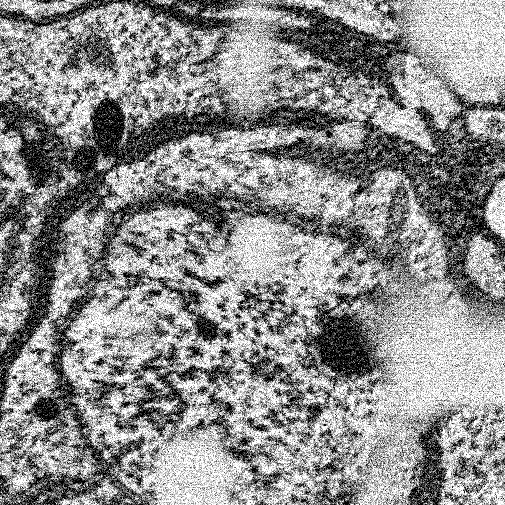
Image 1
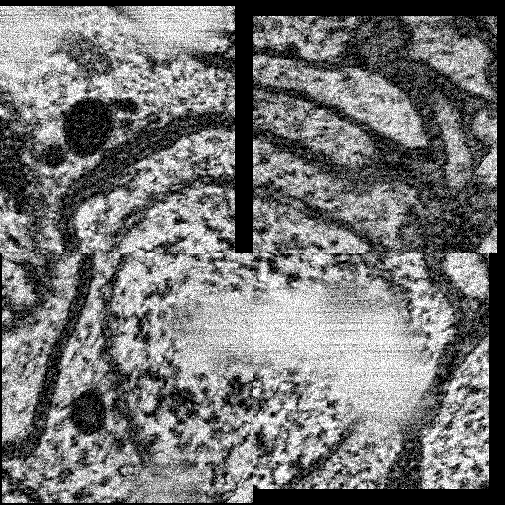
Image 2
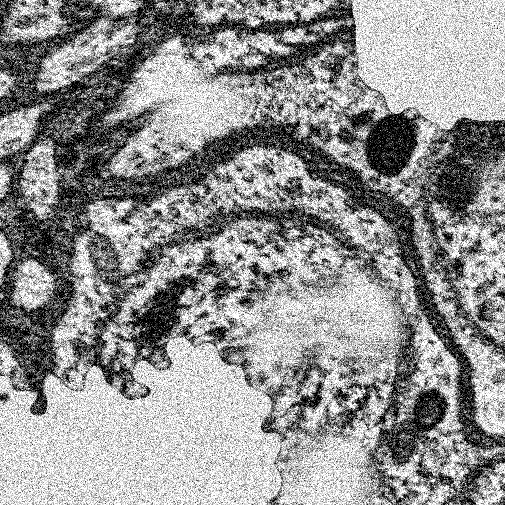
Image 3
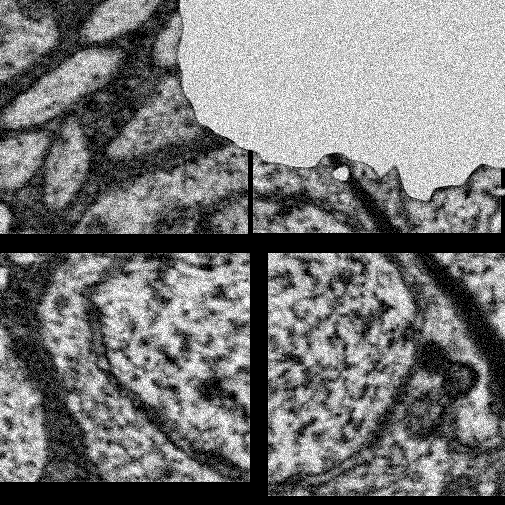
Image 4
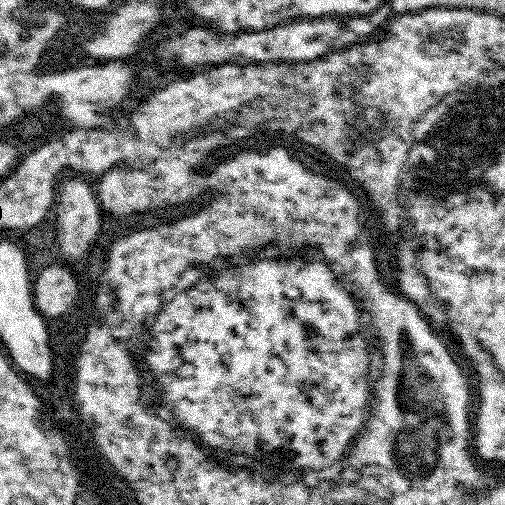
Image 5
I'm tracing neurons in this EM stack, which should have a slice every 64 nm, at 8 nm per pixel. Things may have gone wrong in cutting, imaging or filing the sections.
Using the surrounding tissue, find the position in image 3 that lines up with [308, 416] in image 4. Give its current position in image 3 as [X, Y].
[289, 445]

